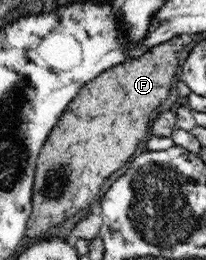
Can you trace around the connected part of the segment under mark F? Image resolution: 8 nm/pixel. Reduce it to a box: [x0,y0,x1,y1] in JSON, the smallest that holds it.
[25,38,189,237]

